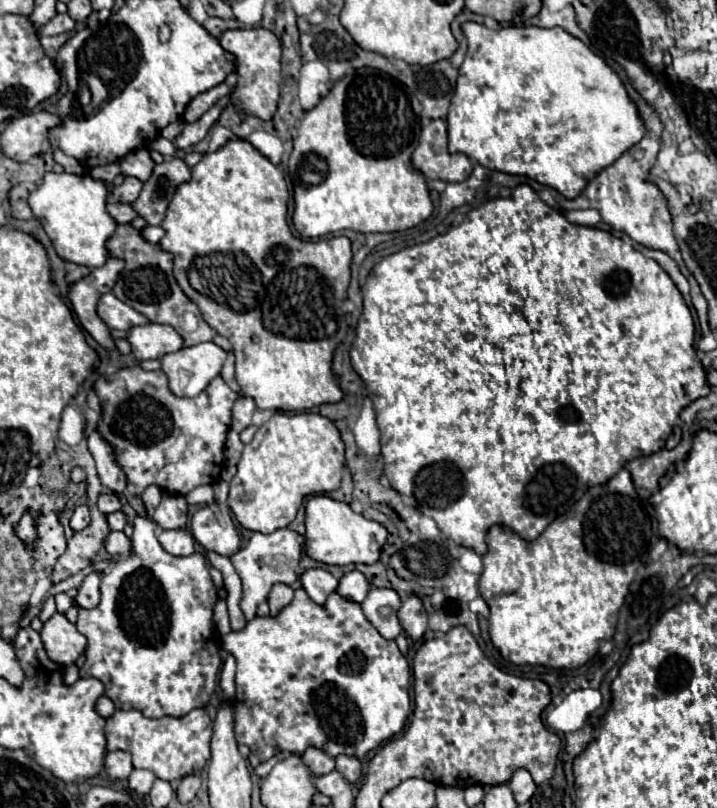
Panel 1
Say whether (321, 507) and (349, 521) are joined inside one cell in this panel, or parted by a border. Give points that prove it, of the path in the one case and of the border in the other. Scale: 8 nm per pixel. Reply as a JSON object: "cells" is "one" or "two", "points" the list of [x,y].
{"cells":"one","points":[[335,516]]}

